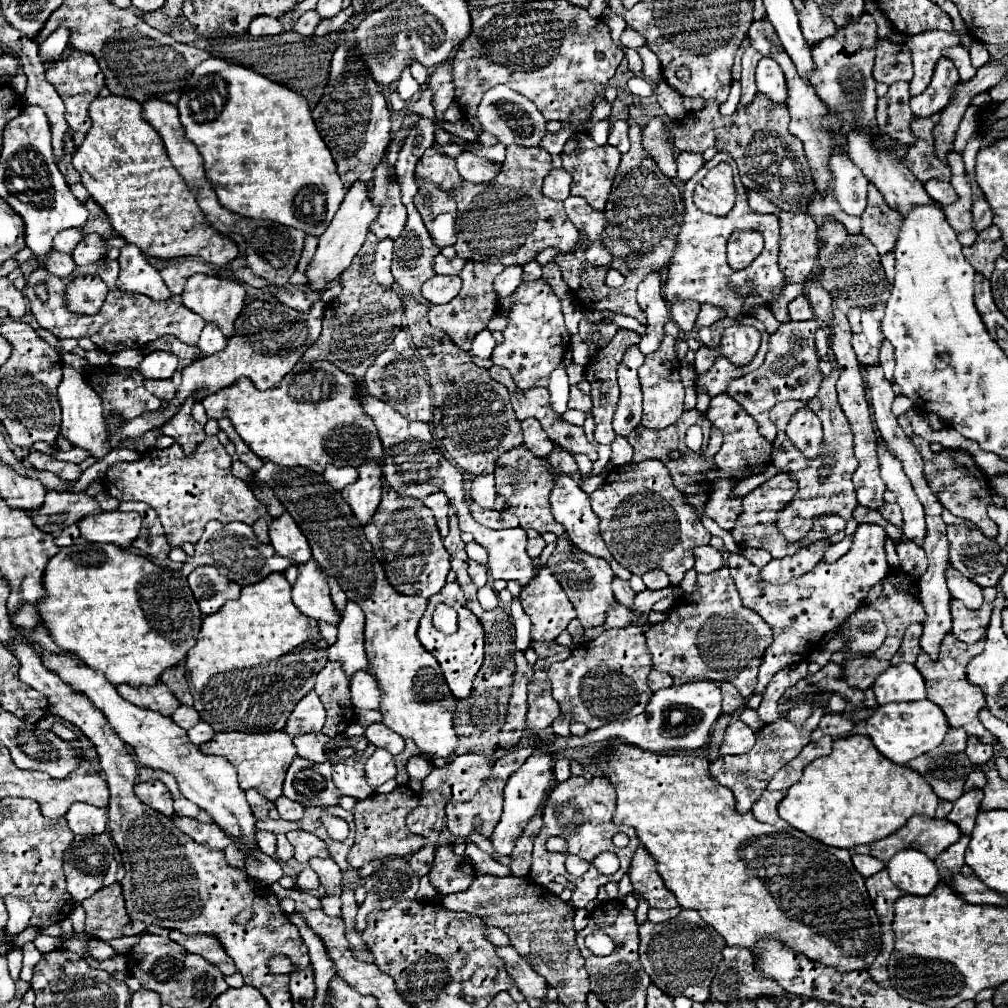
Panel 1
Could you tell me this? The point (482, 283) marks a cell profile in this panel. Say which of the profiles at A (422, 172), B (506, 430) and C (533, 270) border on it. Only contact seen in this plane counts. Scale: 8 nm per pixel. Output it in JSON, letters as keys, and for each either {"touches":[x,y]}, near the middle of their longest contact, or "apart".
{"A":{"touches":[486,262]},"B":{"touches":[444,332]},"C":"apart"}

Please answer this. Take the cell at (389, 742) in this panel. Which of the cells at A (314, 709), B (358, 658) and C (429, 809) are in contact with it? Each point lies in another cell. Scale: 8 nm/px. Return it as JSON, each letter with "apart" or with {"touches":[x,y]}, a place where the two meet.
{"A":"apart","B":"apart","C":"apart"}

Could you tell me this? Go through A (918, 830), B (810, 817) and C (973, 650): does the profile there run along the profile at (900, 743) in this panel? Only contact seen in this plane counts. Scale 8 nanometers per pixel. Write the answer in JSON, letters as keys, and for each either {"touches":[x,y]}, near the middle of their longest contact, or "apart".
{"A":"apart","B":{"touches":[881,752]},"C":{"touches":[941,711]}}

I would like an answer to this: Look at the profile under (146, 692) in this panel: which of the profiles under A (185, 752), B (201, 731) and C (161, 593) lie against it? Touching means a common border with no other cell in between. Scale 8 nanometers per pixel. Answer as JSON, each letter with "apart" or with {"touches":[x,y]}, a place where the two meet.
{"A":{"touches":[123,697]},"B":"apart","C":{"touches":[132,685]}}

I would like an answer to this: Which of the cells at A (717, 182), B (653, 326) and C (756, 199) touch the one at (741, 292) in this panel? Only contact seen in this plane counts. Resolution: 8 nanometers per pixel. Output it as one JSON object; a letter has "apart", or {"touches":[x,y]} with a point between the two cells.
{"A":{"touches":[703,178]},"B":{"touches":[662,290]},"C":{"touches":[748,203]}}

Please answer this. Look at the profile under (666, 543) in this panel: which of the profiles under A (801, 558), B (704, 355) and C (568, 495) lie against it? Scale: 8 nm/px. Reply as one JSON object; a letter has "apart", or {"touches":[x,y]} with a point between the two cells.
{"A":"apart","B":"apart","C":{"touches":[599,528]}}

